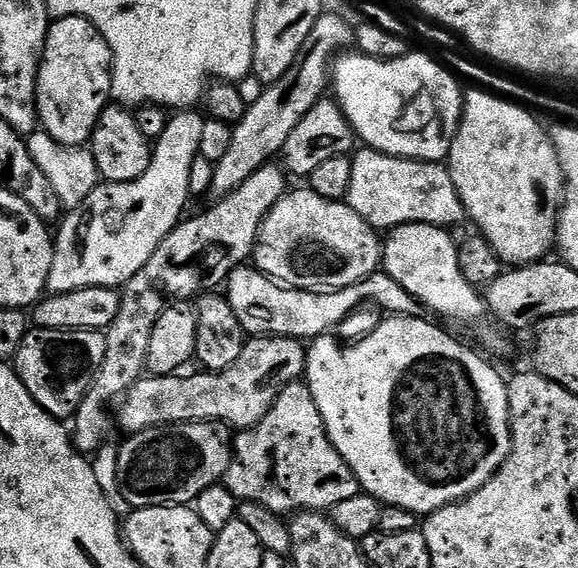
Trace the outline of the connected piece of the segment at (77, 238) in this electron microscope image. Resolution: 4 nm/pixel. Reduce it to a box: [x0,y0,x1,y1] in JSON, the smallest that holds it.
[47,107,207,294]

